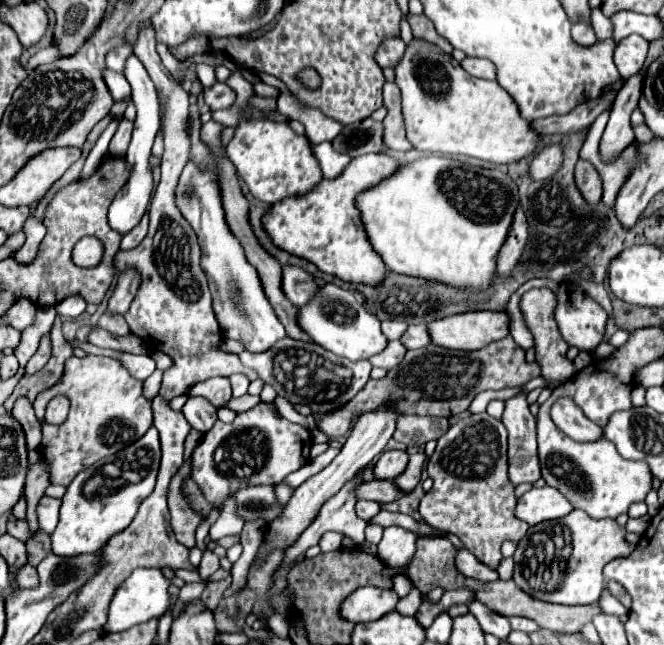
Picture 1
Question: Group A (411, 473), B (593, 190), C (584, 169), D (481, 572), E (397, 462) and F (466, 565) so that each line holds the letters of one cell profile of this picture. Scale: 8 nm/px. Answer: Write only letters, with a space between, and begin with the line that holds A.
A
B C
D F
E

